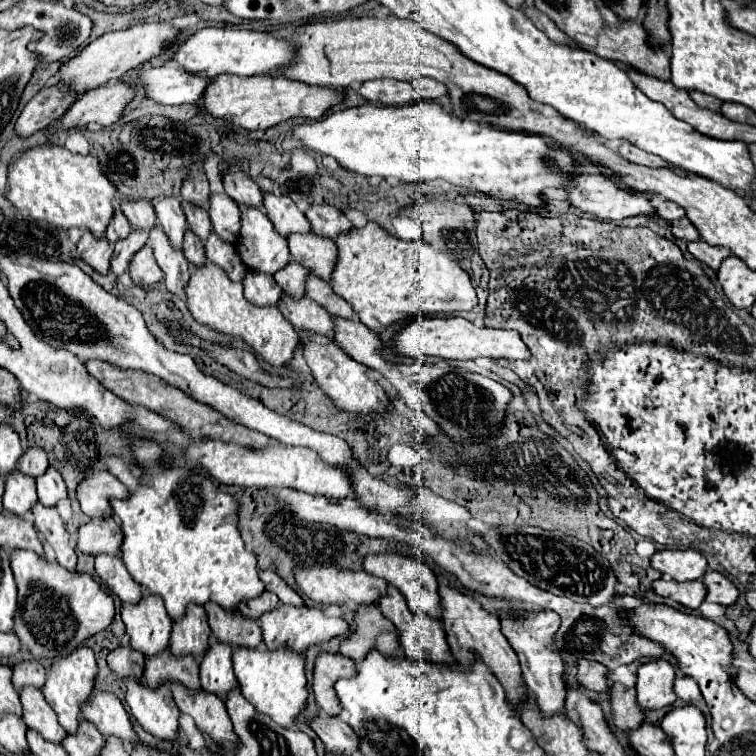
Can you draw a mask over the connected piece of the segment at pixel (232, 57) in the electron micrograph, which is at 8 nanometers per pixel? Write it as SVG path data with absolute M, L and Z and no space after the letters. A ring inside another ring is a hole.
M202 28L176 46L172 60L178 62L186 72L210 80L220 74L236 74L236 76L268 74L268 72L274 72L274 70L290 64L292 56L294 56L292 44L284 42L280 38L274 38L268 32Z

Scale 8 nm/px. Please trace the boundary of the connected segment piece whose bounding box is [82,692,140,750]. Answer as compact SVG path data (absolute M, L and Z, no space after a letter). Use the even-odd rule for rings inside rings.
M94 692L94 696L82 708L82 718L92 722L100 734L104 734L104 738L120 738L128 750L140 744L140 738L134 732L122 702L114 694Z

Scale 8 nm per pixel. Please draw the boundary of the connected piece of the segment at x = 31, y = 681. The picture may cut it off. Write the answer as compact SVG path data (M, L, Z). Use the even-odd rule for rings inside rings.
M32 660L32 662L22 662L22 664L16 664L14 668L14 676L12 676L12 684L14 688L20 692L24 686L34 686L34 688L42 688L44 686L44 666L38 662L38 660Z

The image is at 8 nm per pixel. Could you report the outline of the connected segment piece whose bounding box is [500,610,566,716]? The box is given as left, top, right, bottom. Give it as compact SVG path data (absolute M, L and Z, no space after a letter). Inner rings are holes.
M540 610L540 612L524 612L522 620L516 622L510 616L500 616L502 632L508 638L510 646L520 658L524 682L528 690L532 692L540 712L544 716L556 716L564 714L564 698L566 698L566 684L562 680L562 658L558 654L558 648L554 646L552 638L556 630L560 628L560 616L552 610Z

